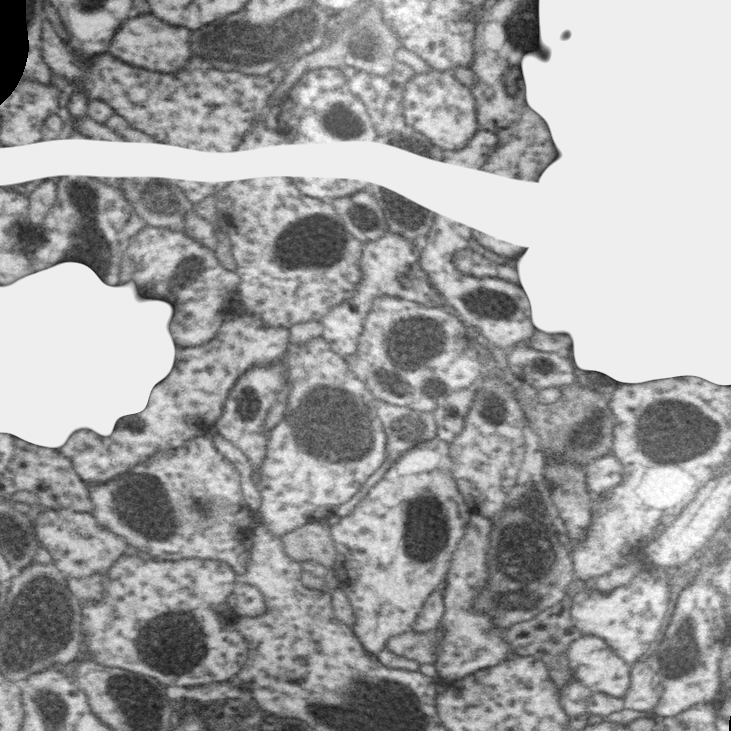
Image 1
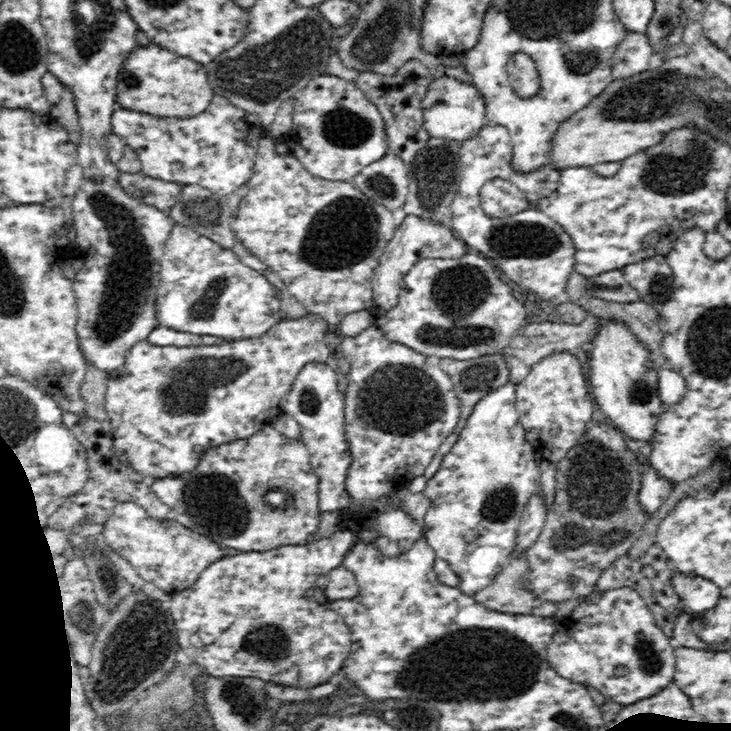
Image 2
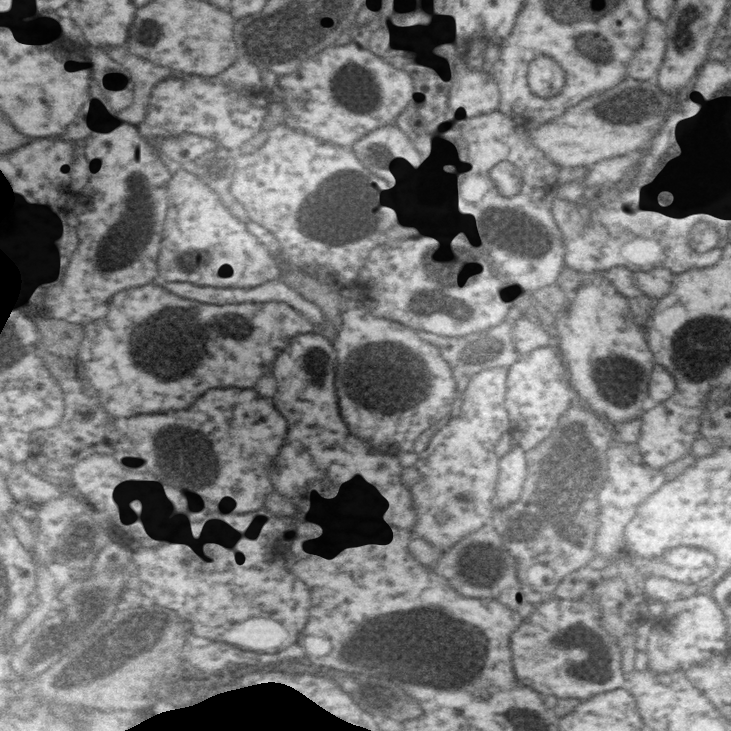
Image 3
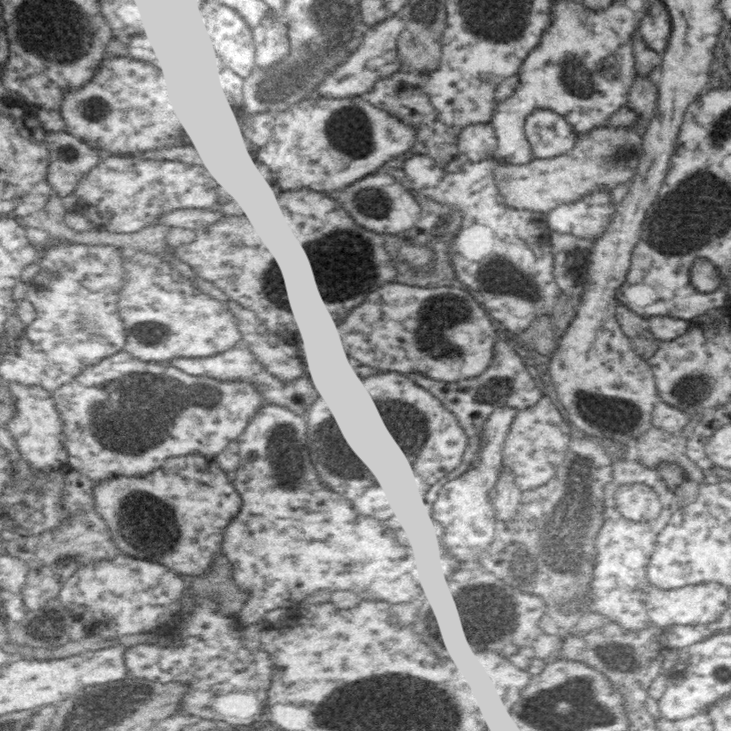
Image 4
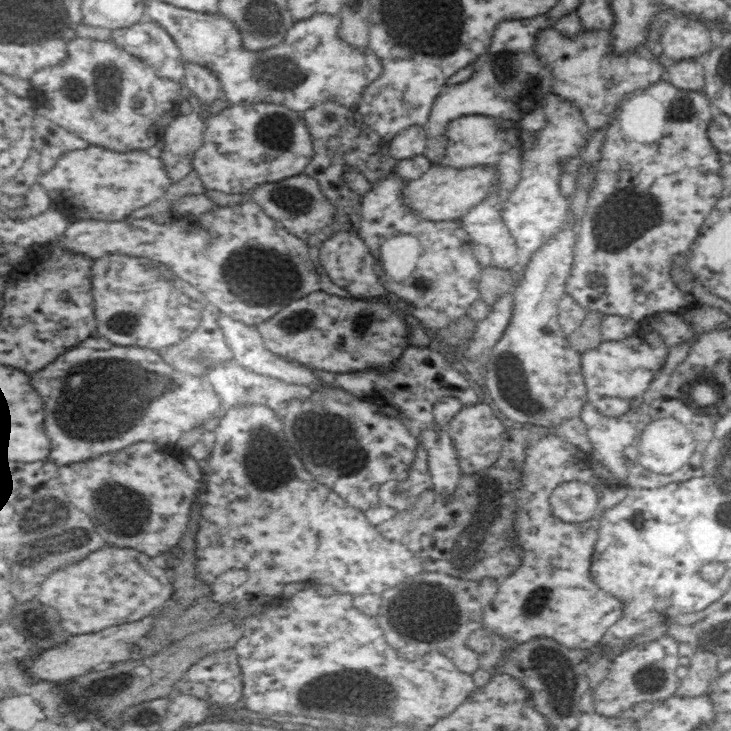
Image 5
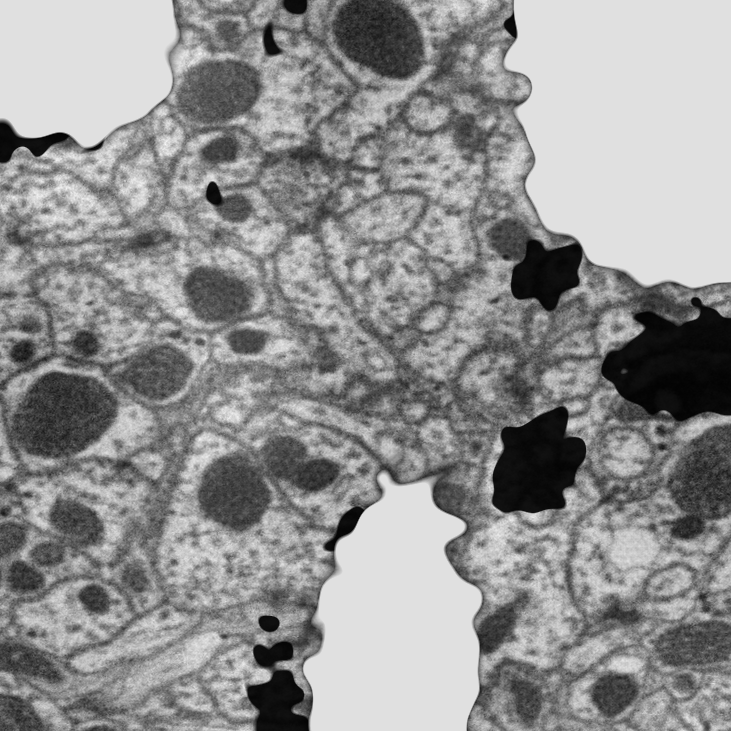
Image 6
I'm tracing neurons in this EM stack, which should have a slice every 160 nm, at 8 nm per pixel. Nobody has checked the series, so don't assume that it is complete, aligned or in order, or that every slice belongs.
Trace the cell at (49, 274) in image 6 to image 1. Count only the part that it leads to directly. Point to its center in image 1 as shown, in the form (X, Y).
(168, 290)

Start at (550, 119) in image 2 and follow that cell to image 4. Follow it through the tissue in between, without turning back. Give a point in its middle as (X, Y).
(584, 69)

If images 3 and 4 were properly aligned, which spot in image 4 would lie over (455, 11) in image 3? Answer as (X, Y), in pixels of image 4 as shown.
(458, 58)

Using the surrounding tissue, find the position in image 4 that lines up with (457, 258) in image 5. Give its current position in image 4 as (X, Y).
(524, 255)

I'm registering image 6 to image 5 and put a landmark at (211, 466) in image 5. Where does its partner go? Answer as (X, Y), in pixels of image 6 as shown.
(177, 484)

